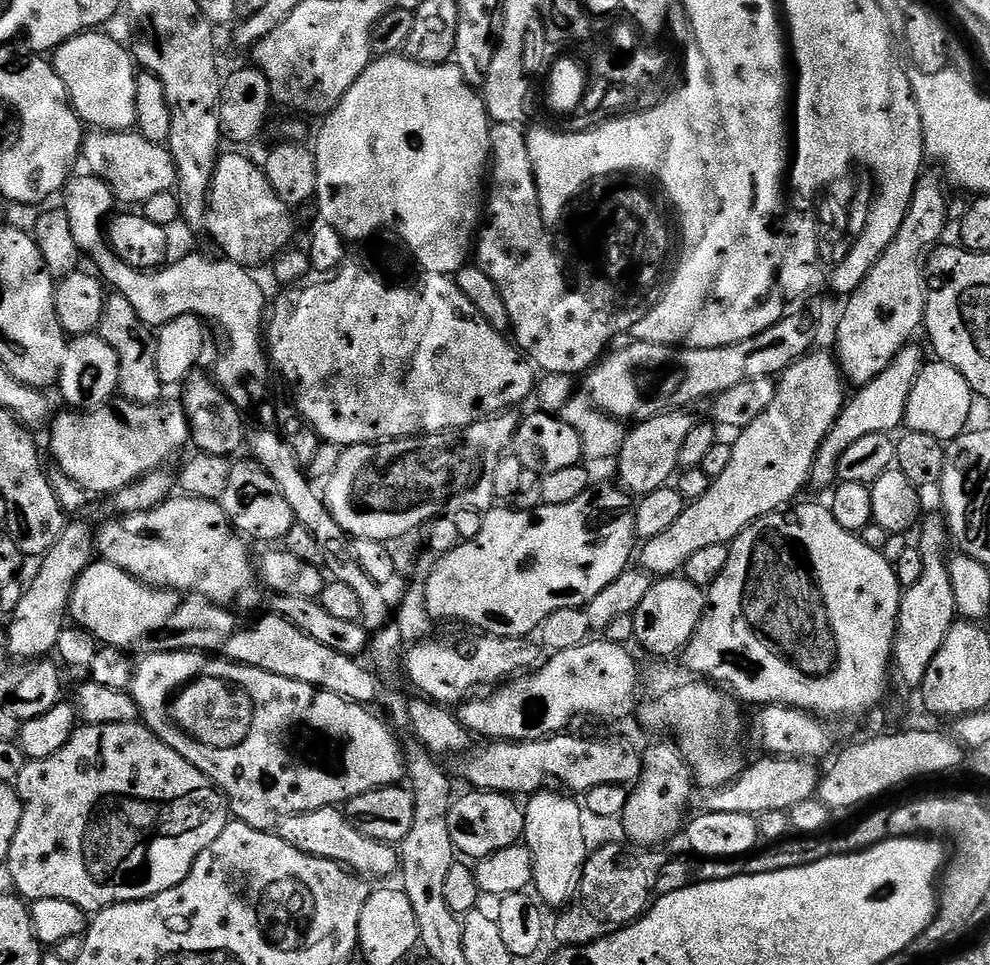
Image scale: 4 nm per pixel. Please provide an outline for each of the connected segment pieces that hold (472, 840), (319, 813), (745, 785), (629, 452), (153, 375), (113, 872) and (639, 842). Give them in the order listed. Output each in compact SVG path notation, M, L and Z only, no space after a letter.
M468 790L464 797L457 799L450 814L452 841L461 857L473 856L473 861L485 860L498 850L515 848L524 835L524 808L516 805L511 795L503 792Z
M339 807L319 808L313 812L304 812L301 816L285 819L279 825L278 834L290 846L302 850L311 856L323 860L332 860L336 864L343 864L345 868L358 876L371 878L376 882L384 882L387 876L396 876L400 870L400 853L391 844L383 844L377 840L366 838L352 825L351 820Z
M763 758L757 764L749 763L737 780L725 788L717 788L711 793L711 811L726 814L746 814L759 817L763 812L787 812L799 803L813 799L822 784L821 773L816 773L817 765L806 760L787 758Z
M688 410L663 412L649 420L639 421L633 427L636 429L633 432L631 429L625 435L618 457L618 463L620 463L618 484L623 491L633 497L642 498L654 490L665 487L677 475L680 468L682 442L686 442L686 434L690 434L690 430L694 430L698 422L697 417L692 417L692 414Z
M112 294L105 299L104 313L100 319L98 334L118 354L120 367L120 387L123 399L133 400L135 404L154 404L166 392L166 385L158 376L158 362L156 361L156 338L153 329L138 318L134 306L126 302L119 294Z
M143 723L111 724L110 726L77 727L72 733L70 742L58 750L58 754L50 754L45 760L28 760L21 774L15 780L14 787L20 794L22 810L22 822L18 826L18 834L10 846L10 854L6 861L6 867L12 887L25 901L41 900L42 898L62 898L62 902L74 902L74 906L84 909L85 913L95 914L109 908L111 904L129 904L135 900L145 900L151 896L162 894L178 882L182 882L190 874L198 854L226 830L230 823L230 805L223 792L212 783L212 780L202 770L198 770L182 754L170 750L166 742L162 742Z
M675 743L652 744L642 752L642 771L639 780L629 791L626 810L621 820L627 841L642 848L656 848L668 841L685 823L688 803L692 800L694 777Z

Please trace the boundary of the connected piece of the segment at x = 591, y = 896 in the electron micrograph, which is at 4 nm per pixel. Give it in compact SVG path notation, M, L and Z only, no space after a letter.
M621 843L597 847L584 865L580 896L590 910L591 916L600 920L604 930L627 928L639 920L650 907L648 891L654 888L654 873L644 870L648 864L648 850L626 852Z

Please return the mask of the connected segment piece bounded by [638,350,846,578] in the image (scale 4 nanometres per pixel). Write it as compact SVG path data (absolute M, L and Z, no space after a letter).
M820 351L809 352L801 360L790 365L779 377L774 402L766 406L766 414L762 414L762 418L750 422L750 426L743 428L737 435L740 437L732 444L730 466L726 466L721 476L713 479L710 490L704 497L691 501L678 518L678 522L674 522L674 526L666 530L666 534L658 534L658 538L643 541L638 552L638 564L640 560L639 567L643 571L656 578L675 577L683 569L684 564L690 558L694 558L694 554L698 554L698 550L719 544L731 545L752 524L787 509L793 503L791 500L804 487L809 487L816 456L820 453L825 438L832 433L832 427L846 403L846 377L837 357L833 353L831 356L828 352Z

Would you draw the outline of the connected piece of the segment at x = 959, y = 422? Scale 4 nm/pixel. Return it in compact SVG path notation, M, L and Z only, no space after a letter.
M943 362L925 363L912 391L904 424L918 434L930 434L942 442L955 442L965 435L972 418L974 393L970 382L954 366Z

